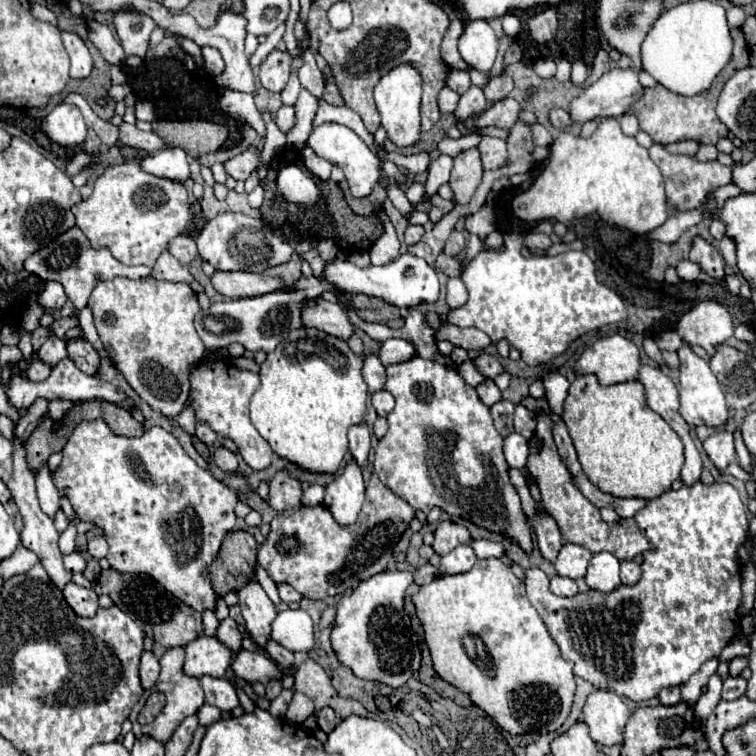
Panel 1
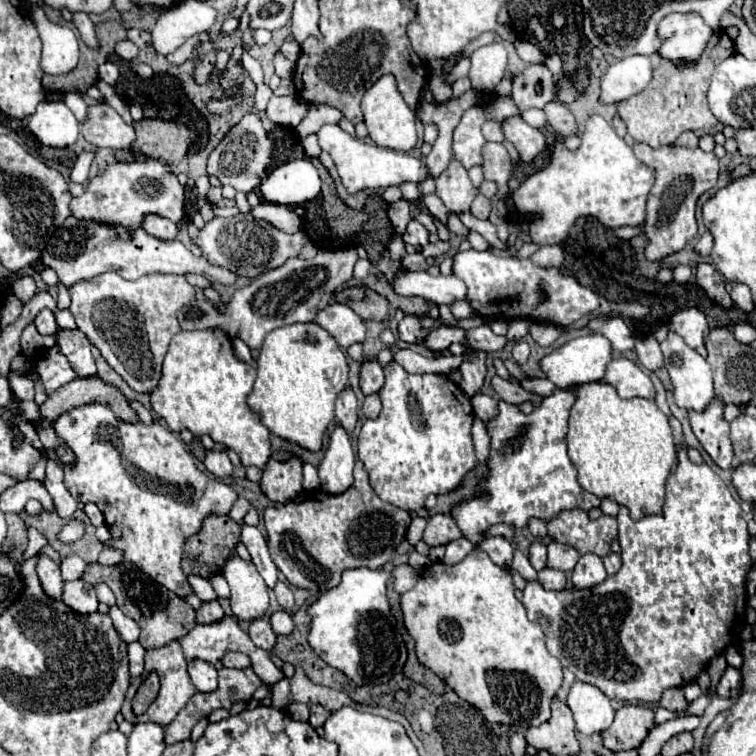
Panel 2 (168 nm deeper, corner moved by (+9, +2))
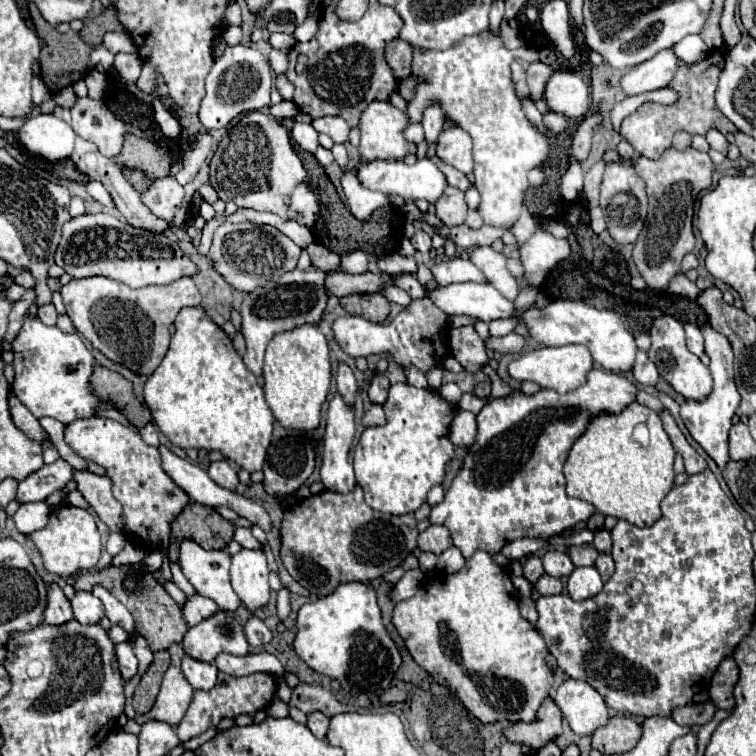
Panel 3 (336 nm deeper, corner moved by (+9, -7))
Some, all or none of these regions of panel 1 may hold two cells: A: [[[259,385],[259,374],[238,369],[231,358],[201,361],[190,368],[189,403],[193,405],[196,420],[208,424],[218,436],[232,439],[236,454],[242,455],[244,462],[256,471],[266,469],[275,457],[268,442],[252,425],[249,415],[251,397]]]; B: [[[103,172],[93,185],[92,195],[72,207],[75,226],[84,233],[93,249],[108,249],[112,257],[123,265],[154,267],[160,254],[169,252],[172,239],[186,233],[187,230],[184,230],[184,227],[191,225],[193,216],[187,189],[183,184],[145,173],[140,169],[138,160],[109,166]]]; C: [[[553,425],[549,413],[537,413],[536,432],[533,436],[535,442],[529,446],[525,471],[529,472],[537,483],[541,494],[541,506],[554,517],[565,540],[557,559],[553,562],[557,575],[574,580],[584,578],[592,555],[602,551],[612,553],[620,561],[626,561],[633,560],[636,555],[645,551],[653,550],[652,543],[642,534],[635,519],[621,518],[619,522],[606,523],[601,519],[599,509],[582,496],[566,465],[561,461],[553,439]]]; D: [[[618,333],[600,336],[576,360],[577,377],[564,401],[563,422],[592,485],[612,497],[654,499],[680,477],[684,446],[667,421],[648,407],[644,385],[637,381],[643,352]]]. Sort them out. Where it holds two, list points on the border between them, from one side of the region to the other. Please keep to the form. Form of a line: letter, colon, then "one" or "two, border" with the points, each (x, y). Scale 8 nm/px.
A: one
B: one
C: two, border (565, 542), (581, 544), (593, 553)
D: two, border (577, 375), (592, 373), (602, 384), (606, 385), (636, 380)

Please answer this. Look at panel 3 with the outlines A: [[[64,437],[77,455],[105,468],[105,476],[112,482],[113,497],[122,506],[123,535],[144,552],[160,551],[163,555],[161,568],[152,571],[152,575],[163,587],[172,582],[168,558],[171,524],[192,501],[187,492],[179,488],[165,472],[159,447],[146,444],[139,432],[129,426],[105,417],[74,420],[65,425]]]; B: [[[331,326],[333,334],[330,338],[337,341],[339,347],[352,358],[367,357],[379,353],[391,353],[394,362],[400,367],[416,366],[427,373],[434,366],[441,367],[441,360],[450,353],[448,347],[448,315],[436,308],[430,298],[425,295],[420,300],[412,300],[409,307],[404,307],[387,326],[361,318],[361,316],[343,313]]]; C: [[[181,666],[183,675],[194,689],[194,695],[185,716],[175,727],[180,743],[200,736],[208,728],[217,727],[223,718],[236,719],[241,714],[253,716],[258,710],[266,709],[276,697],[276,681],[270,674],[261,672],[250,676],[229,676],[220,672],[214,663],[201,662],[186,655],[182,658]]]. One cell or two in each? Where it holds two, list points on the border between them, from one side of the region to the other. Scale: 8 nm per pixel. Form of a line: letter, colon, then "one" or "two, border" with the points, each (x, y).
A: one
B: one
C: two, border (219, 671), (212, 687), (194, 691)

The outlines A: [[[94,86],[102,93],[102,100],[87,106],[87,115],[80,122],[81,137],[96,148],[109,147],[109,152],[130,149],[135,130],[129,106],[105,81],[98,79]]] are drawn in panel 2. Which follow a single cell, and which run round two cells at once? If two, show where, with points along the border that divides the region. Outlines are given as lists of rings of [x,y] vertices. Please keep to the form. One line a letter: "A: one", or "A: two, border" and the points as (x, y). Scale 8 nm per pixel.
A: two, border (102, 100), (117, 113), (131, 125)

